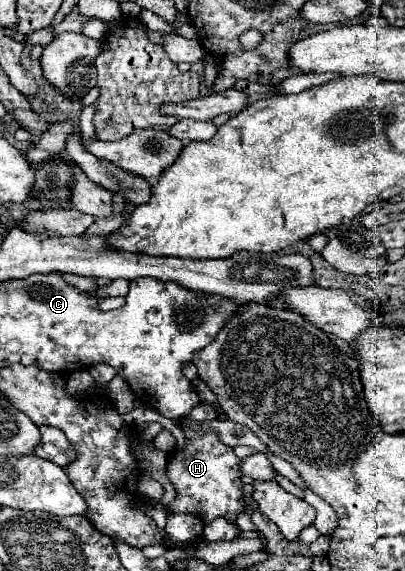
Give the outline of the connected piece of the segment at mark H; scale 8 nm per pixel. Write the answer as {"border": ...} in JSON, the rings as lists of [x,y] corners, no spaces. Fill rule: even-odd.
{"border":[[[185,430],[187,434],[187,448],[181,454],[171,454],[171,460],[167,464],[167,476],[171,484],[177,490],[177,500],[169,506],[171,512],[189,512],[199,516],[203,522],[211,522],[219,516],[235,522],[235,516],[243,512],[243,492],[241,492],[241,472],[239,462],[229,446],[225,446],[215,434],[195,434],[191,430]]]}

